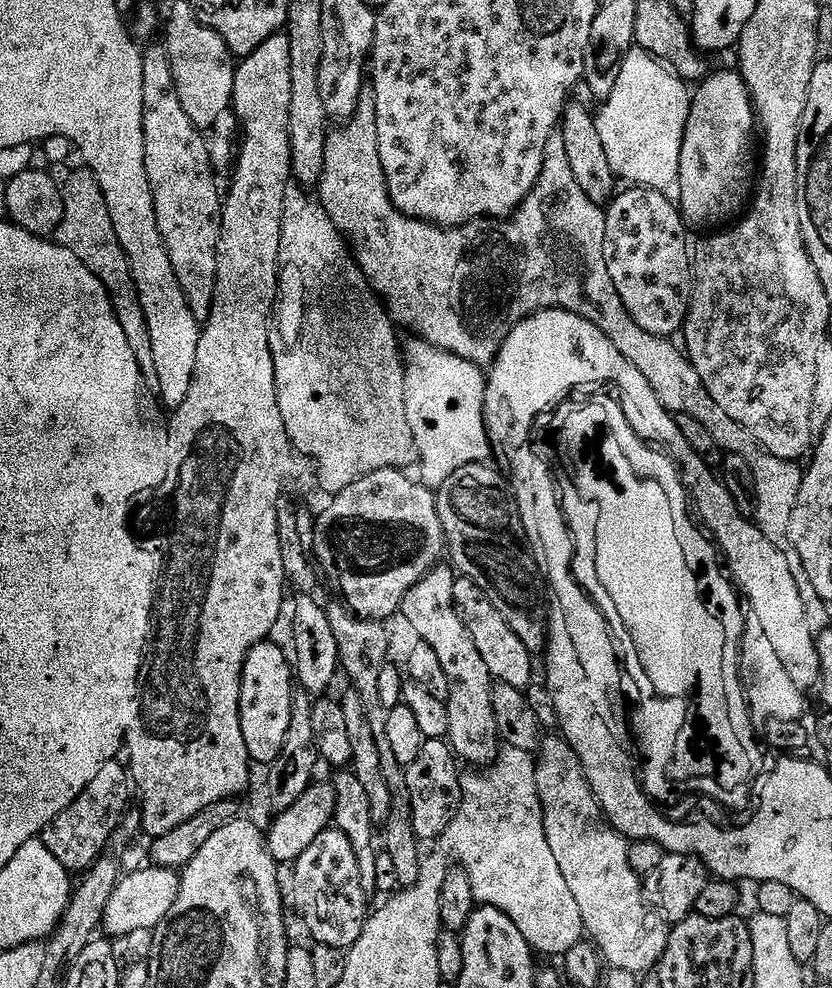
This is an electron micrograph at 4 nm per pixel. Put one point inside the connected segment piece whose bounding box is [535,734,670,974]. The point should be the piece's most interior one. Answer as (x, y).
(593, 854)

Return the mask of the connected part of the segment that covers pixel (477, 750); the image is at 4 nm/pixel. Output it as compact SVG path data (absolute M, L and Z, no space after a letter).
M451 567L431 568L420 581L406 594L402 605L402 616L417 632L423 643L434 646L446 670L448 679L447 706L450 714L450 730L446 737L453 752L461 761L469 760L472 766L487 766L498 755L500 732L494 718L492 701L493 679L482 654L474 644L464 625L464 617L458 607L458 576Z

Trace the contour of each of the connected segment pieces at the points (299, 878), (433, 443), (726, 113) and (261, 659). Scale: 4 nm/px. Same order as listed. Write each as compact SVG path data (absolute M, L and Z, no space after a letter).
M333 826L327 828L294 862L296 868L296 908L312 931L317 945L347 950L358 942L364 922L370 915L364 876L356 857L353 837Z
M412 338L412 341L405 343L402 348L404 358L404 381L406 382L406 418L410 422L410 430L414 430L414 442L418 446L418 473L419 479L425 488L439 490L443 488L444 483L458 470L467 464L478 464L487 461L493 455L492 446L488 442L488 427L484 424L484 385L486 383L486 372L483 367L458 354L448 352L444 348L438 347L437 344L431 344L429 340L423 338Z
M713 71L699 81L697 88L700 89L697 92L695 89L692 96L692 109L686 122L682 154L680 155L680 178L678 181L680 200L678 199L678 207L680 215L684 218L684 223L693 229L712 228L708 230L716 230L727 225L733 219L731 216L736 211L739 213L749 203L754 192L752 135L757 135L758 117L756 109L752 106L752 95L748 93L744 77L740 75L739 71L715 72Z
M261 642L250 650L244 663L242 674L242 694L240 695L240 721L242 736L246 738L249 761L253 765L270 766L278 758L282 746L286 742L286 730L290 730L292 718L292 698L294 695L294 664L288 656L273 642Z

